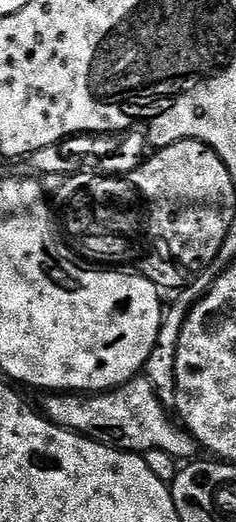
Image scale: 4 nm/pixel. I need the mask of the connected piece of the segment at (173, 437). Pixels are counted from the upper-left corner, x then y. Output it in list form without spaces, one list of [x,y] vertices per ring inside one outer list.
[[[145,377],[132,379],[115,391],[105,393],[50,393],[43,399],[46,400],[43,401],[41,410],[51,423],[63,427],[66,431],[74,431],[78,435],[84,435],[87,439],[94,439],[98,443],[112,445],[118,451],[133,451],[135,453],[159,451],[160,453],[168,453],[172,458],[179,461],[193,460],[197,456],[194,454],[199,454],[200,448],[193,435],[185,429],[180,429],[172,415],[172,420],[170,420],[170,415],[166,412],[165,405],[162,404],[163,396],[154,390],[152,384]]]

